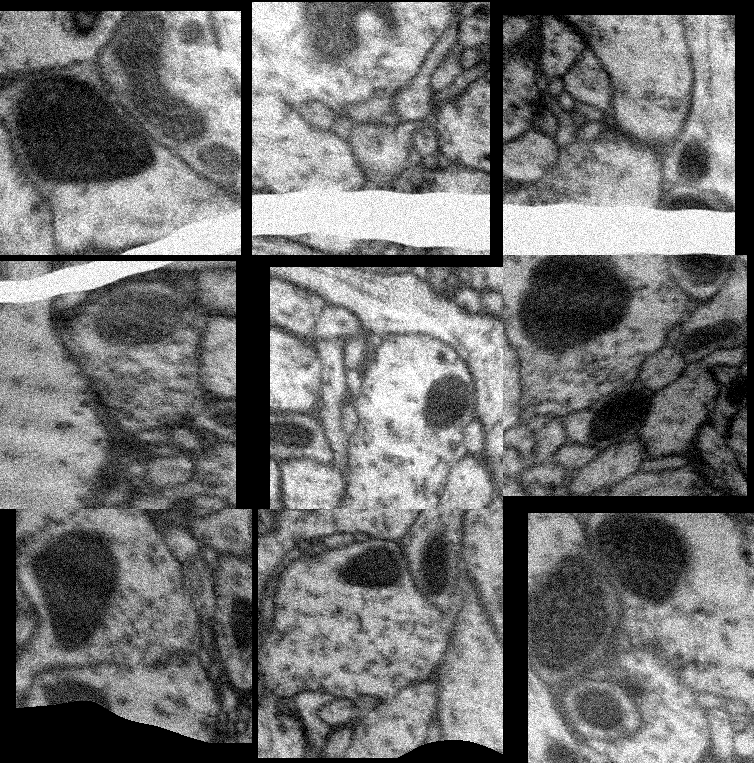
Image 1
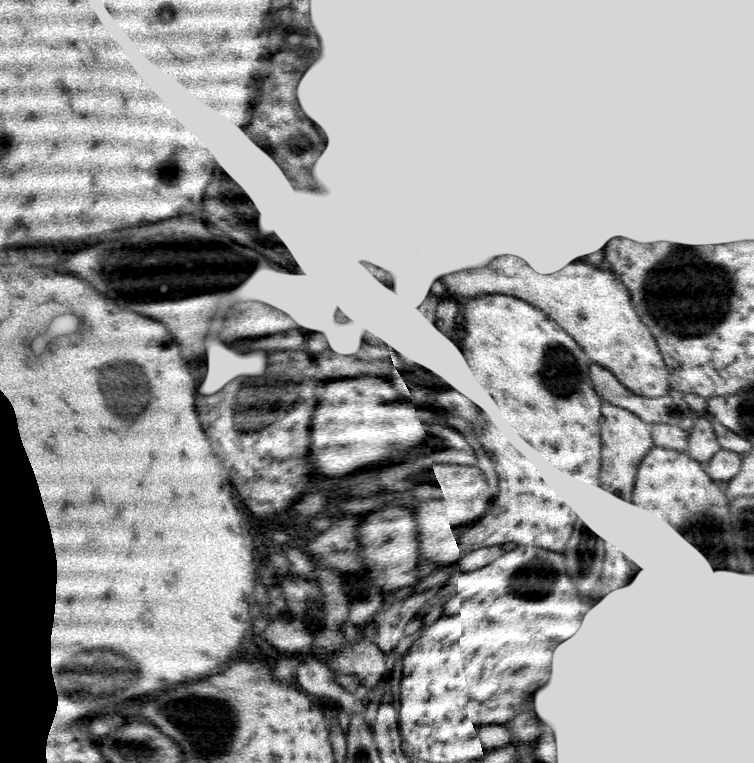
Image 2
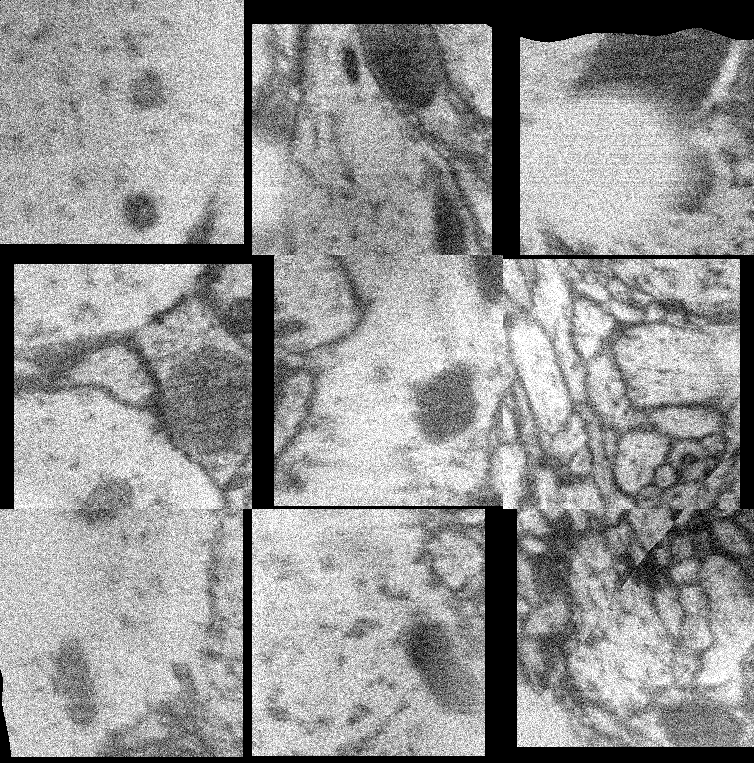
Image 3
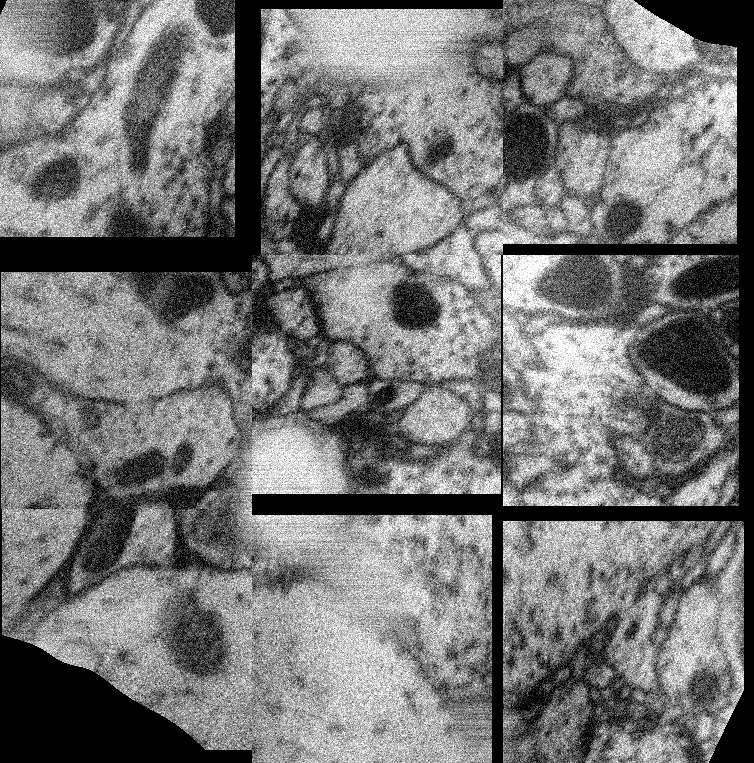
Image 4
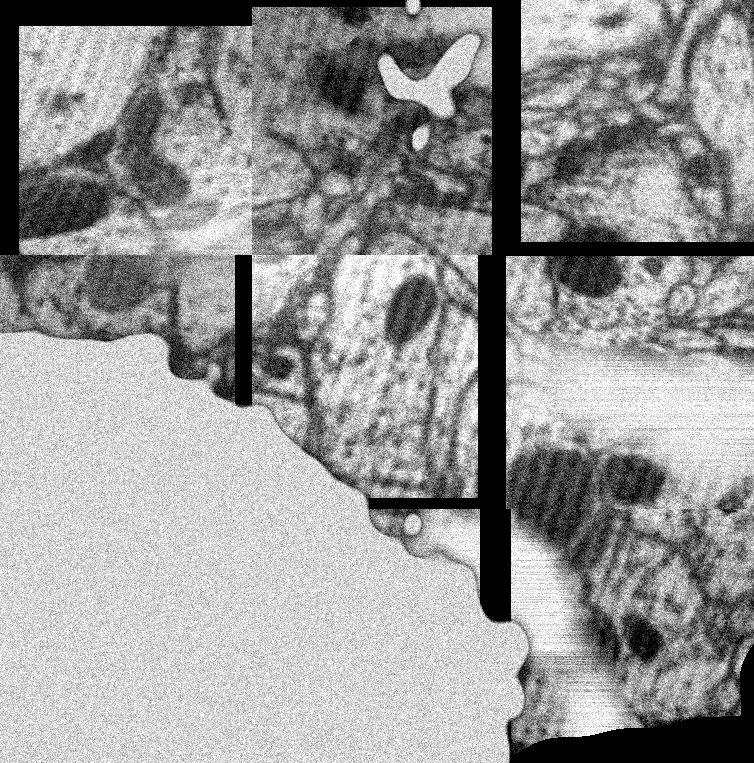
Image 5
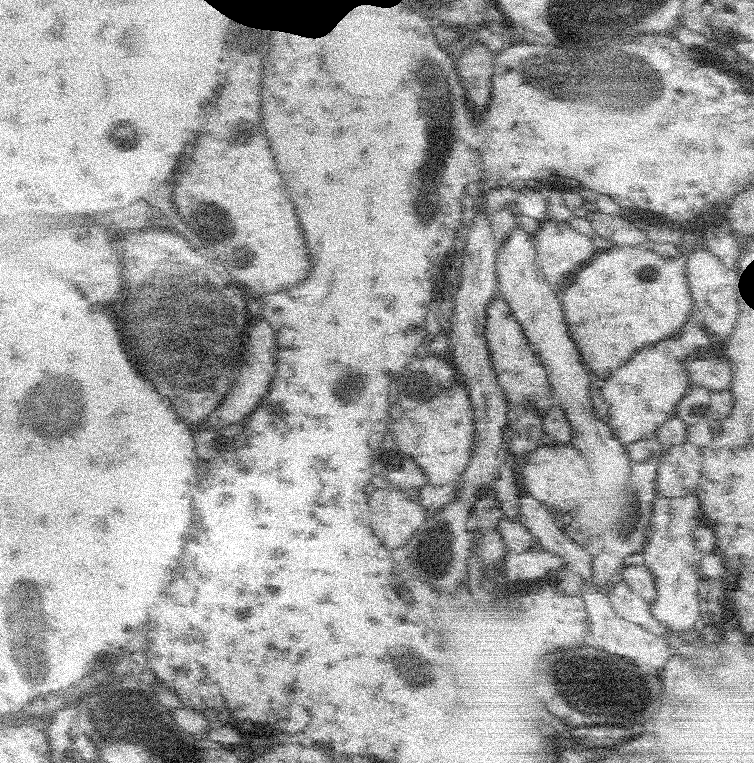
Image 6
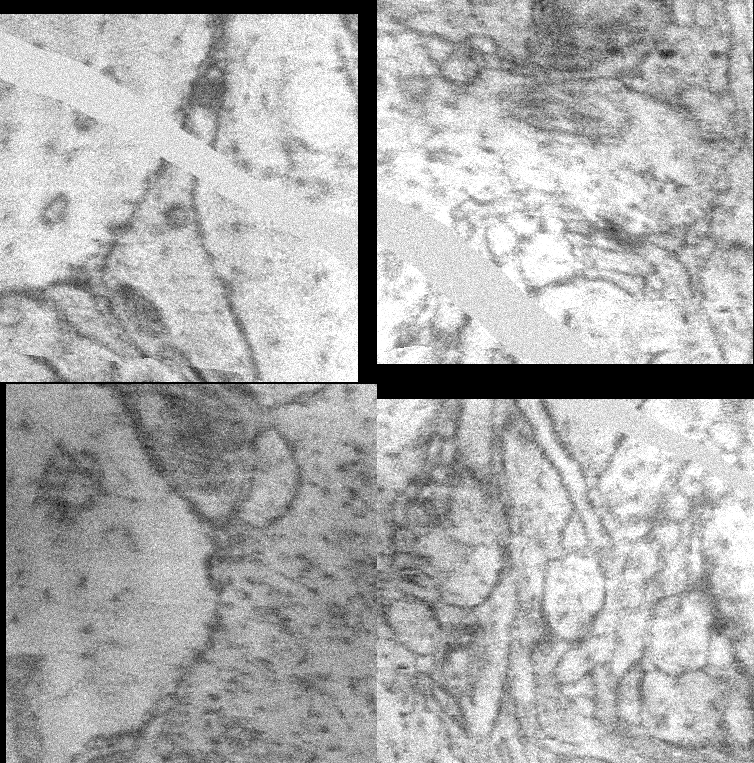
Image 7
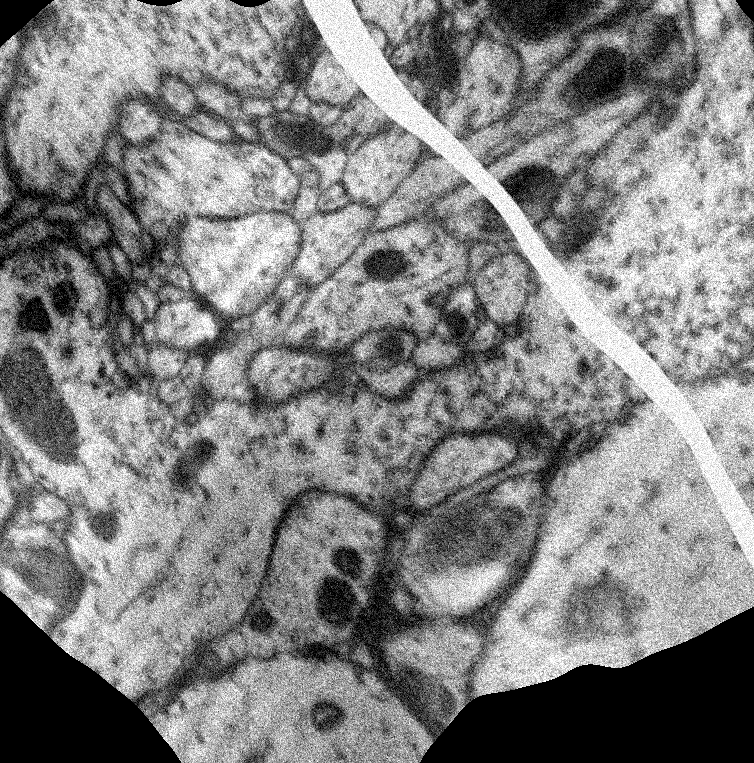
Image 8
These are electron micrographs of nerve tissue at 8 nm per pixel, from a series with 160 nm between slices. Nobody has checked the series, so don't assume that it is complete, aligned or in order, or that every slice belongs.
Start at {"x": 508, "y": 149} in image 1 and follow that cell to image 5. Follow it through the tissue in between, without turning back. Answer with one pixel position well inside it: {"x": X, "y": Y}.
{"x": 553, "y": 137}

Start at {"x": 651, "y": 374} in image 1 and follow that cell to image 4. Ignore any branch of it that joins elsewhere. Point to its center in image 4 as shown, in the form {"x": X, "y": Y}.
{"x": 496, "y": 60}

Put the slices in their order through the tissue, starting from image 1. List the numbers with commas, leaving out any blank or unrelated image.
1, 2, 5, 4, 8, 7, 6, 3

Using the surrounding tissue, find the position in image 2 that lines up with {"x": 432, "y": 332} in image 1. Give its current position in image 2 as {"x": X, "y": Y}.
{"x": 505, "y": 290}

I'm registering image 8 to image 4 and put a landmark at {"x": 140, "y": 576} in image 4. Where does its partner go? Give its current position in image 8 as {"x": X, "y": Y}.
{"x": 478, "y": 666}

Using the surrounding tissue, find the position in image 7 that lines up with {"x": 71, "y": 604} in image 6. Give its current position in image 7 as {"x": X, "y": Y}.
{"x": 66, "y": 684}

